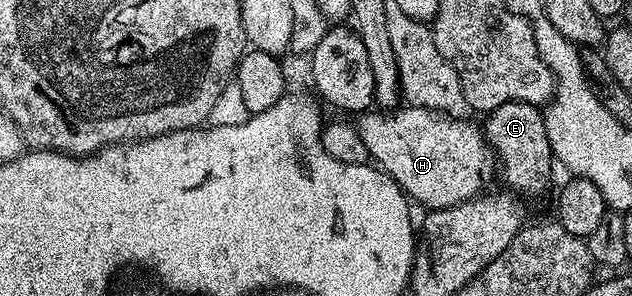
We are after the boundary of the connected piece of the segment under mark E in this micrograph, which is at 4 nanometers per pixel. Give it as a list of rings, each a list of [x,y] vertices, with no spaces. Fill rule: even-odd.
[[[507,102],[485,118],[488,119],[482,122],[484,136],[488,139],[489,147],[495,153],[496,150],[500,153],[504,182],[509,186],[505,187],[517,195],[542,193],[552,178],[554,159],[541,107],[530,102]]]

